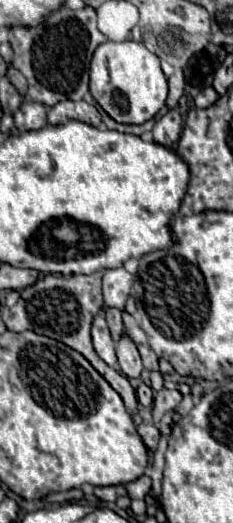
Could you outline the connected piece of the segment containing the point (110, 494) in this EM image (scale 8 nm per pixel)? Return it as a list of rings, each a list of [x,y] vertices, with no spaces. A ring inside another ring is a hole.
[[[109,486],[109,488],[95,488],[95,494],[105,500],[105,502],[113,502],[119,498],[119,494],[123,494],[123,486]]]

